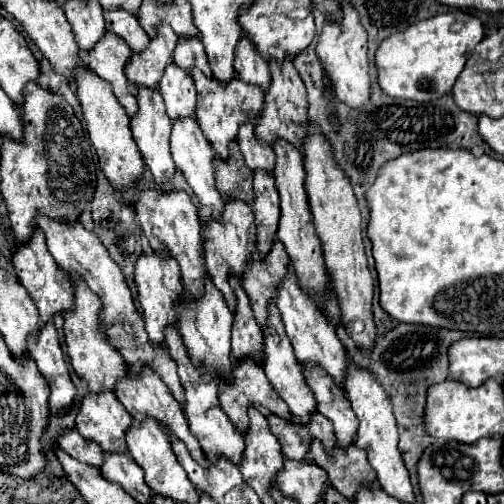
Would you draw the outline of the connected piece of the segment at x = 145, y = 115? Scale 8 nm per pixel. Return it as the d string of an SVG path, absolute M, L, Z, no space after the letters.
M138 88L136 92L136 98L138 98L138 114L130 120L130 128L132 128L132 134L134 134L134 140L138 144L138 150L142 152L144 160L146 160L146 166L150 168L154 180L158 184L164 184L164 182L170 182L176 174L176 164L172 160L172 154L170 154L170 130L172 130L172 120L168 118L166 114L166 108L164 108L164 100L160 96L160 92L156 90L148 90L148 88Z

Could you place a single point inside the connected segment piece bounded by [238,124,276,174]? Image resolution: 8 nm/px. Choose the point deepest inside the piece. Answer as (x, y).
(258, 156)

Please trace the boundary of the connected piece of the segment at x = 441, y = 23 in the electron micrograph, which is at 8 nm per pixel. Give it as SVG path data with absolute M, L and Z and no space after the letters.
M460 10L438 14L412 24L404 32L392 34L376 52L378 82L382 92L392 98L408 98L416 102L430 102L448 94L460 76L468 54L482 38L484 26L480 18Z

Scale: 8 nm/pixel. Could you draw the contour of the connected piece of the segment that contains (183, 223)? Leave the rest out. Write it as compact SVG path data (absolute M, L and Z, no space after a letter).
M154 190L140 192L140 200L134 206L136 216L140 220L140 226L144 230L144 236L148 238L150 246L160 252L172 254L172 258L178 260L182 270L182 282L184 290L196 298L196 292L200 292L202 278L206 280L206 264L204 264L204 226L198 214L198 208L192 204L190 196L186 192L172 192L172 194L158 194Z

